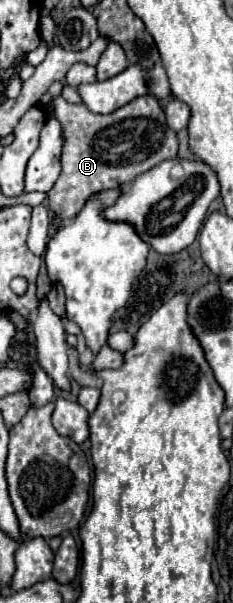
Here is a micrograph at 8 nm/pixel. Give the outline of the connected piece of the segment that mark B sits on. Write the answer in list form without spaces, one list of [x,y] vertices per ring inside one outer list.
[[[151,94],[139,96],[111,114],[95,114],[83,104],[65,102],[65,98],[61,96],[53,100],[53,110],[55,110],[57,120],[63,126],[65,144],[63,144],[63,154],[61,154],[63,170],[57,182],[53,184],[53,188],[49,190],[49,210],[53,210],[61,220],[73,220],[83,208],[85,200],[93,196],[95,192],[105,190],[105,188],[115,188],[115,186],[129,186],[139,174],[177,156],[177,134],[171,128],[167,128],[165,114],[157,98]]]

